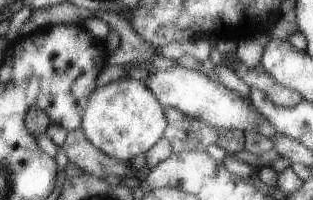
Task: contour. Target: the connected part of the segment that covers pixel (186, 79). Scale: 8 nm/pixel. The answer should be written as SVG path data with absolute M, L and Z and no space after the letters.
M176 65L169 70L162 69L155 74L149 74L146 82L164 106L174 107L188 117L203 120L208 126L242 132L256 131L259 126L262 112L257 110L249 98L242 97L238 92L209 79L202 71Z

